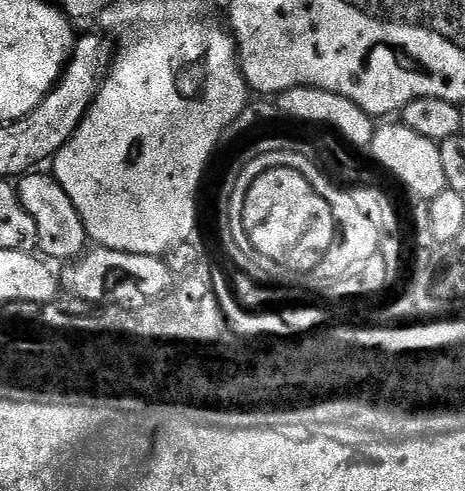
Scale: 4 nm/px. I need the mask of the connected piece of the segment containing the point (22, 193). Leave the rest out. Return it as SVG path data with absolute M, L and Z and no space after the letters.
M45 170L26 172L16 181L17 197L21 200L23 210L35 218L37 231L36 251L42 257L54 256L60 262L72 262L82 255L87 248L85 227L81 221L79 210L75 210L75 202L67 198L67 190L59 186L59 182L52 174Z

